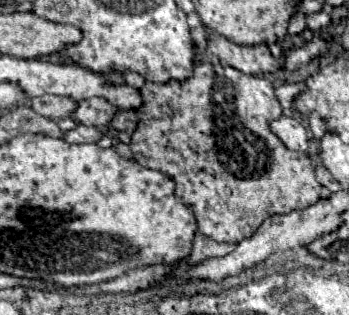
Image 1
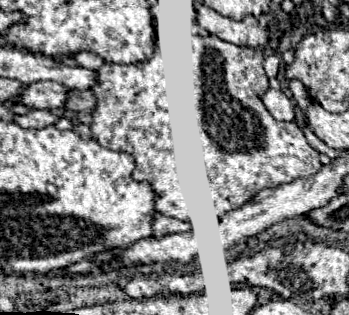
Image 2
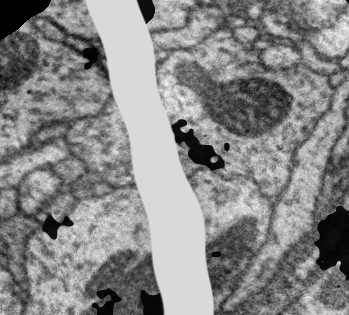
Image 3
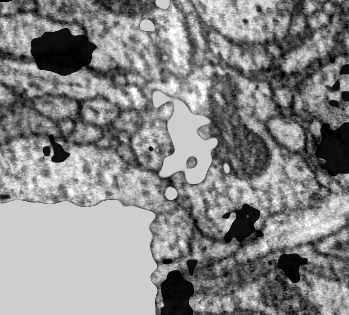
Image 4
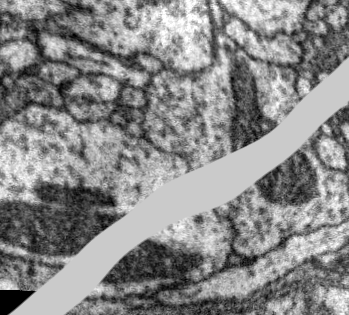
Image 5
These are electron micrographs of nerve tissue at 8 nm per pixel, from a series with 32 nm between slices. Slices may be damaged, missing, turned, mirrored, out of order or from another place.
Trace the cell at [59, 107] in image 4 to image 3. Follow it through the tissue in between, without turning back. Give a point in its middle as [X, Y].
[6, 201]

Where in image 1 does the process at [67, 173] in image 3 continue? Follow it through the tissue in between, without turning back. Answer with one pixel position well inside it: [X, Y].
[126, 120]

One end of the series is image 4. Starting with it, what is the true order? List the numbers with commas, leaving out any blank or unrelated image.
4, 1, 2, 5, 3

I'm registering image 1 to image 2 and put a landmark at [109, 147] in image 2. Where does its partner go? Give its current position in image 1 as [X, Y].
[149, 167]

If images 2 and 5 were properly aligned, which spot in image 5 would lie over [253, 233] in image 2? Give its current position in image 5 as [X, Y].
[283, 272]

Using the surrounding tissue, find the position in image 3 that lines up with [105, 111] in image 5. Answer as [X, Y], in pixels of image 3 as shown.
[67, 197]

